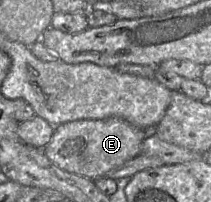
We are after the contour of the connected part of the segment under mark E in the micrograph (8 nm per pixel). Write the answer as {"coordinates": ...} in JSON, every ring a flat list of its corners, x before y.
{"coordinates":[[119,117,77,120,55,127,51,140,42,150,59,168,95,180,137,157,144,140,144,129]]}

